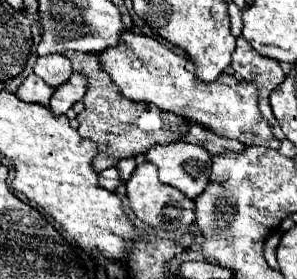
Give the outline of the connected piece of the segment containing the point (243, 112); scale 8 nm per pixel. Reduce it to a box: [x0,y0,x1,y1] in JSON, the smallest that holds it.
[98,32,280,146]

